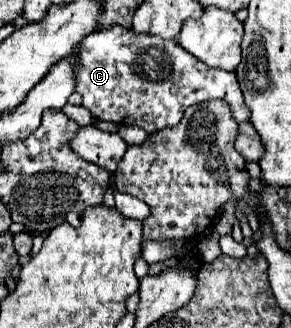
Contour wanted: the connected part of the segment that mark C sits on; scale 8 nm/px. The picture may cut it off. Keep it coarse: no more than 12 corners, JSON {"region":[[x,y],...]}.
{"region":[[119,24],[79,44],[75,92],[97,120],[153,134],[221,98],[235,72]]}

